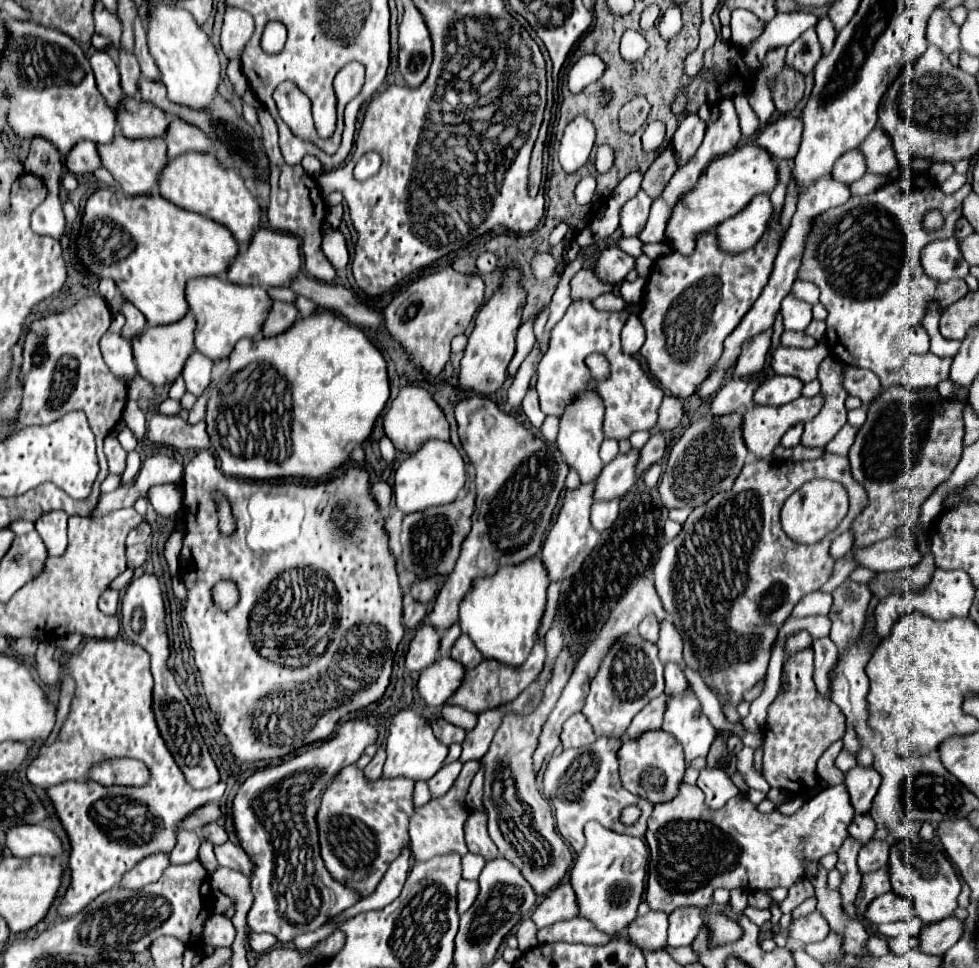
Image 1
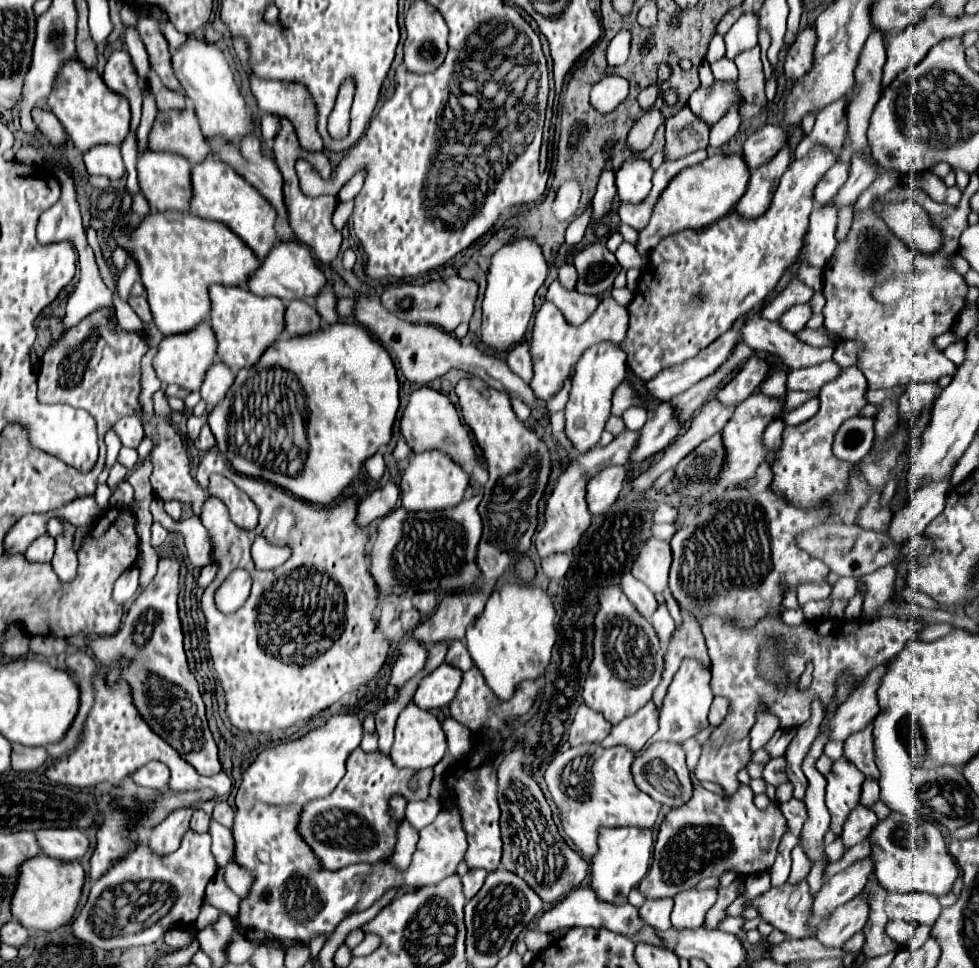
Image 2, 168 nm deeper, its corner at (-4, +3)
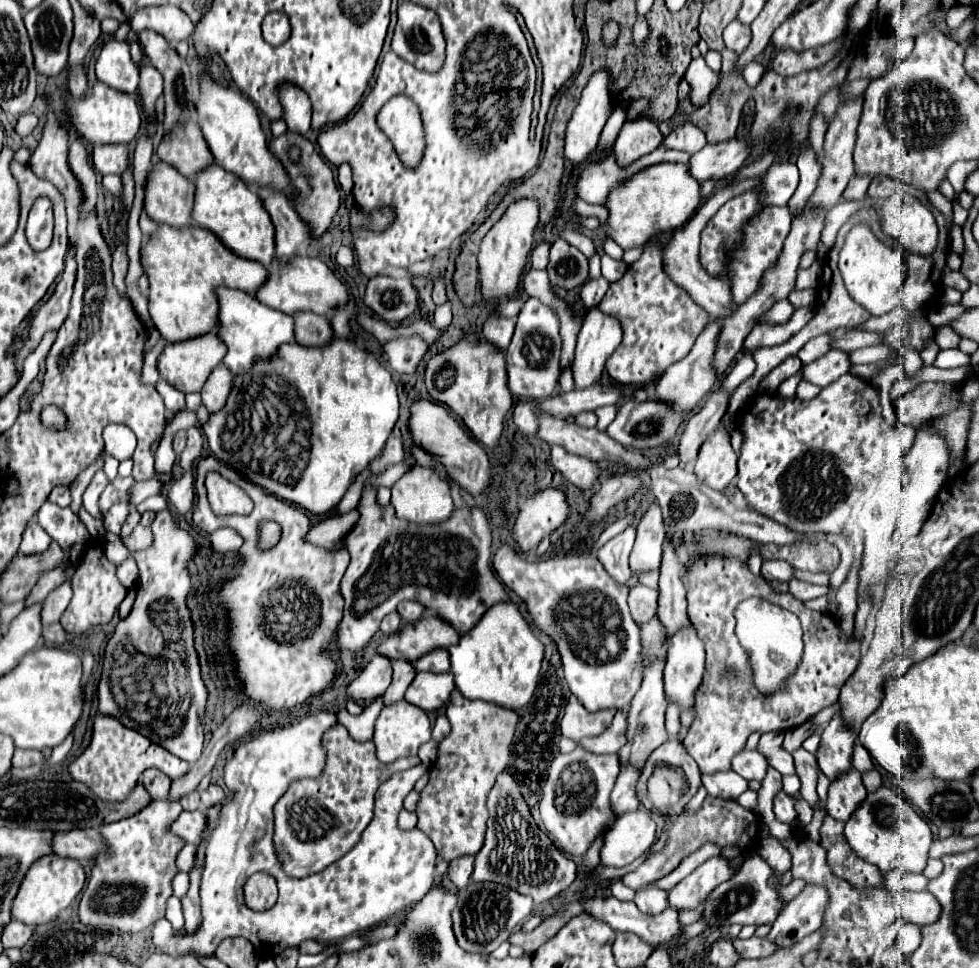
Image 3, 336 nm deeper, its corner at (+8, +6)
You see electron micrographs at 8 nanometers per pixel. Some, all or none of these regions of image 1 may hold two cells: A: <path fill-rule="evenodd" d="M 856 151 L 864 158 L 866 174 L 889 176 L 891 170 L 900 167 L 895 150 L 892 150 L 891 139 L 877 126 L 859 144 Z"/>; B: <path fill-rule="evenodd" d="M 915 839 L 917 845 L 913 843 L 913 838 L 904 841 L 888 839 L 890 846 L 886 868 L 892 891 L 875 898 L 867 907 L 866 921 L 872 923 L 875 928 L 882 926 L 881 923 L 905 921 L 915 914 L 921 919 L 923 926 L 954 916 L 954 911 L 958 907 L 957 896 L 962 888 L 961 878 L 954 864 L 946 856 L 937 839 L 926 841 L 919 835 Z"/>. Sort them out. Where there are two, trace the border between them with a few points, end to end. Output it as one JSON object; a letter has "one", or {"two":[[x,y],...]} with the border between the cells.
{"A":"one","B":{"two":[[892,890],[910,898],[916,913]]}}

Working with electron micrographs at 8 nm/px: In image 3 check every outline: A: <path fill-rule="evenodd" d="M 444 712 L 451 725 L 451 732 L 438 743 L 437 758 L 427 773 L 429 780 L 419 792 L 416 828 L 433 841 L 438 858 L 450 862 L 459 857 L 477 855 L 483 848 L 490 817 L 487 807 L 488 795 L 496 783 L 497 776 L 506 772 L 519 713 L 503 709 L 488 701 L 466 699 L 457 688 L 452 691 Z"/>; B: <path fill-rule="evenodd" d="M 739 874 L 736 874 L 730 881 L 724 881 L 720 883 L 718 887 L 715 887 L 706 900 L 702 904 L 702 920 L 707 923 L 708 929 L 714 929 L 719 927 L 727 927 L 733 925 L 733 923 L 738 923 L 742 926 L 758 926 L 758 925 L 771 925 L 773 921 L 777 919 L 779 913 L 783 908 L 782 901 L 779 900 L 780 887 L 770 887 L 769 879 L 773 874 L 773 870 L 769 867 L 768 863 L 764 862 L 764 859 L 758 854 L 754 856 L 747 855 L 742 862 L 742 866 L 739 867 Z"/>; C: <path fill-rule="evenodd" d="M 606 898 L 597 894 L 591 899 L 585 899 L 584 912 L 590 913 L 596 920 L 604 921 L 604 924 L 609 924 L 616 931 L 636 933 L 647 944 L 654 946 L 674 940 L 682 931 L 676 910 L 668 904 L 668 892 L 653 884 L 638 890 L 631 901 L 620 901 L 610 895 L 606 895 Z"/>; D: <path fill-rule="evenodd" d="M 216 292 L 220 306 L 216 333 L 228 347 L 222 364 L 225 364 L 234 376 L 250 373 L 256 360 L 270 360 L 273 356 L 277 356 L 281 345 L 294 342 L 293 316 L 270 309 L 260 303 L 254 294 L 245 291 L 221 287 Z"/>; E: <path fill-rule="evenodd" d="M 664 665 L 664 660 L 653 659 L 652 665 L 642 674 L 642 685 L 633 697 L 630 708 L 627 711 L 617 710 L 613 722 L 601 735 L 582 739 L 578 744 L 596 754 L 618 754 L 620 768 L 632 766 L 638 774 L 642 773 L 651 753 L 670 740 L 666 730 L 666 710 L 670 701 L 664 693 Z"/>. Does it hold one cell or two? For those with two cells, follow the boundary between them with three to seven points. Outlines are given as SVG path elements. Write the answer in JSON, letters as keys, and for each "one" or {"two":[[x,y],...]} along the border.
{"A":"one","B":"one","C":{"two":[[632,899],[636,906],[647,914],[656,914],[664,908],[669,908]]},"D":"one","E":{"two":[[627,711],[626,740],[618,753]]}}

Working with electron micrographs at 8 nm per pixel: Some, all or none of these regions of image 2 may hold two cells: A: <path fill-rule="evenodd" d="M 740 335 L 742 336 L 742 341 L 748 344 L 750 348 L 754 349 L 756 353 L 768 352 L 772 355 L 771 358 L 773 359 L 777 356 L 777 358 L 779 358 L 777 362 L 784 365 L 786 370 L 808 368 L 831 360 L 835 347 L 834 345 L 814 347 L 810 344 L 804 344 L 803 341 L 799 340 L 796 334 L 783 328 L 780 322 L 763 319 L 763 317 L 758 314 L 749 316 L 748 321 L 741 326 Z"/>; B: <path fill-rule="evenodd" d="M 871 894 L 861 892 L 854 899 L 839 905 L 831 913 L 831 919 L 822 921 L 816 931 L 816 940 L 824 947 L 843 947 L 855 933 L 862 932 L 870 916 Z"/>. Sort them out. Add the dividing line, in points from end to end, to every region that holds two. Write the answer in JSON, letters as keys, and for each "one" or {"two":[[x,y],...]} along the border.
{"A":"one","B":"one"}

